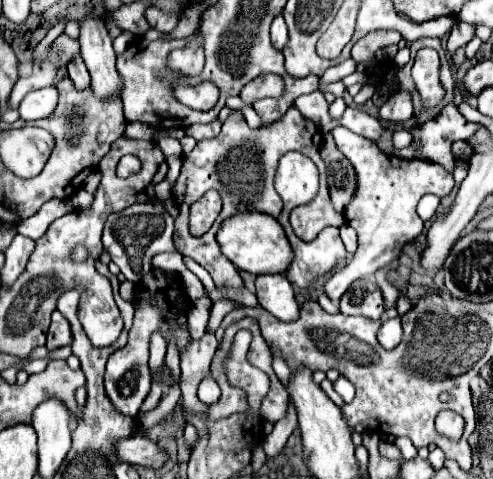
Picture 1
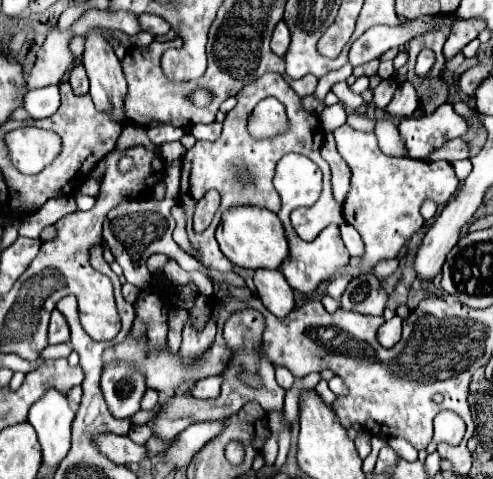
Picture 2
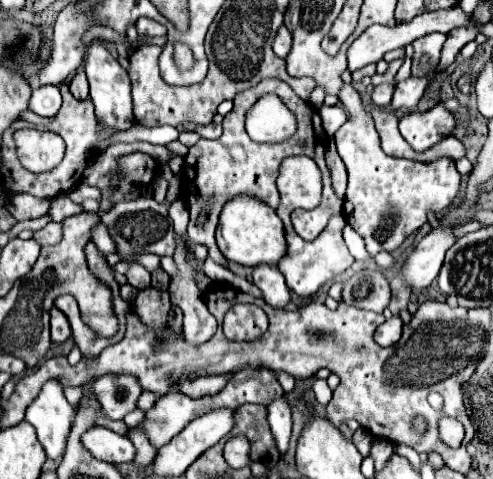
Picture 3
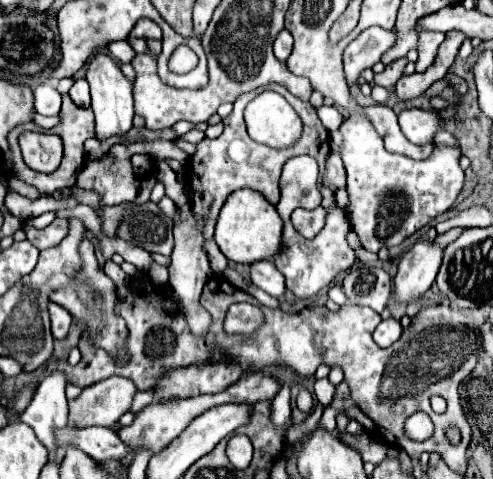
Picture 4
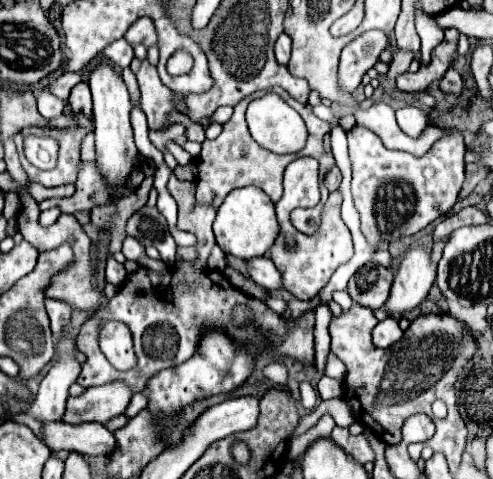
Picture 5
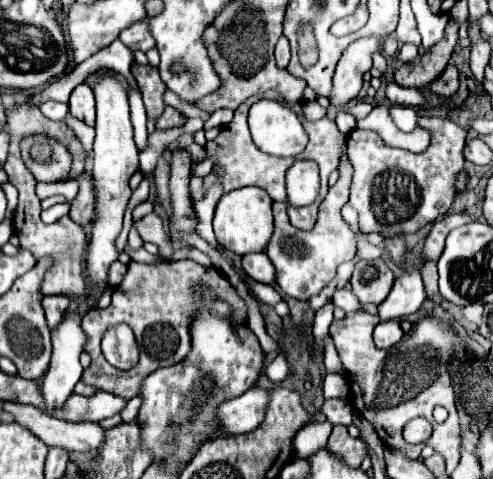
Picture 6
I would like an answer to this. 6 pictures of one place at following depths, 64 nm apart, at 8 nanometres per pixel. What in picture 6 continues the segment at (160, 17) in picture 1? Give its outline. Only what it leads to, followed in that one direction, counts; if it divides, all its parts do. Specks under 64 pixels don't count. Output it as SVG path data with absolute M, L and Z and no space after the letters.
M144 18L144 20L132 24L130 28L126 28L126 30L120 34L120 40L122 40L130 50L148 52L150 48L156 46L156 40L152 38L150 28L148 28L148 18Z

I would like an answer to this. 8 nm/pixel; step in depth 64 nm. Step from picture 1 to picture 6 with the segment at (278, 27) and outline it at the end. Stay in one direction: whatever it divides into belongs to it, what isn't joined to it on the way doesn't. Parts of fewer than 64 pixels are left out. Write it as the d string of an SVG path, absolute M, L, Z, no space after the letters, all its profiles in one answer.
M282 36L276 44L276 64L280 68L286 68L290 62L290 44L288 44L288 38Z

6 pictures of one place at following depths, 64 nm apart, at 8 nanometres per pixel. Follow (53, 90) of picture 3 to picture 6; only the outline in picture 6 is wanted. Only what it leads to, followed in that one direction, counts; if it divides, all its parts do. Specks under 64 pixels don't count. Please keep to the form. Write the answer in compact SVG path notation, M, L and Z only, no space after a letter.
M46 100L40 104L40 112L50 118L50 120L62 120L68 112L68 104L62 102L54 102L54 100Z

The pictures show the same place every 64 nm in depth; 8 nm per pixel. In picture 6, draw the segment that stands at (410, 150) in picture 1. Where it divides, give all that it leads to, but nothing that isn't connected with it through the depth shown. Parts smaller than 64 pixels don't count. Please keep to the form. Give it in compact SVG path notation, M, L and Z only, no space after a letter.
M392 106L390 114L392 114L392 118L394 118L394 122L400 130L412 132L412 130L418 128L418 118L420 116L414 108L410 108L410 106Z

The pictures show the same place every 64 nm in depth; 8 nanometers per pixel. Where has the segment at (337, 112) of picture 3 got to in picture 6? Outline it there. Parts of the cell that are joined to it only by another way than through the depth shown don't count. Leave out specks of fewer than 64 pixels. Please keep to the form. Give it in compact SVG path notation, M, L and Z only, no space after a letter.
M304 102L304 116L310 120L320 120L326 116L326 108L322 108L318 102Z

